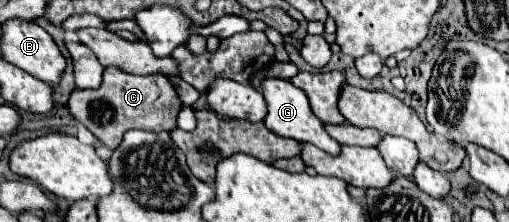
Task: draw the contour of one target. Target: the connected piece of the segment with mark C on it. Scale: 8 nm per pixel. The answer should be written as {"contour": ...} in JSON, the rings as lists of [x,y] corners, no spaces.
{"contour":[[[105,68],[103,84],[97,90],[73,90],[67,108],[85,128],[89,128],[99,142],[117,148],[125,130],[139,128],[147,132],[171,132],[177,128],[177,114],[183,104],[163,74],[133,76],[117,68]]]}

